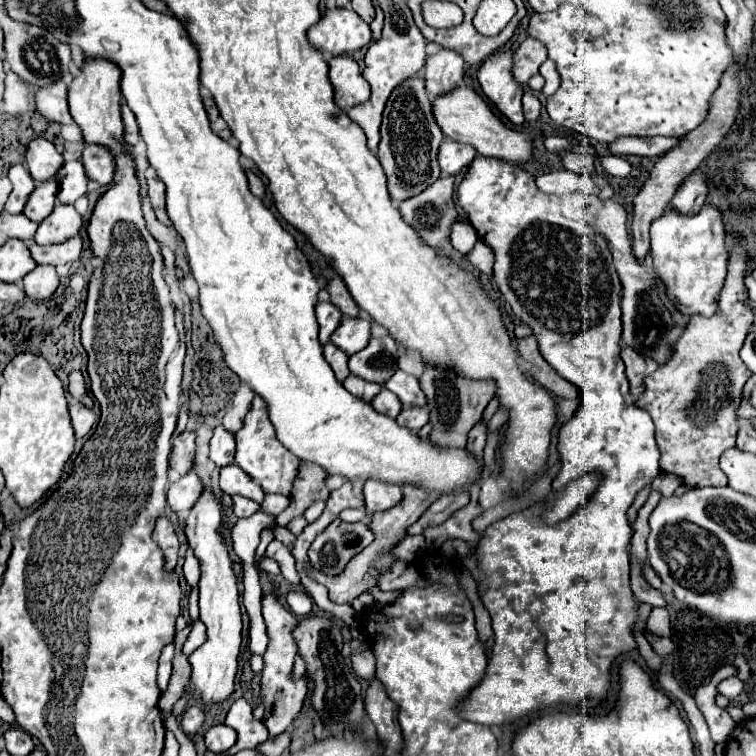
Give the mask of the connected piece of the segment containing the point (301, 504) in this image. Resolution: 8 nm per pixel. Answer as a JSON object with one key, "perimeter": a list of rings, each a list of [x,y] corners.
{"perimeter":[[[303,463],[299,467],[299,477],[293,481],[291,503],[275,519],[278,526],[285,527],[295,517],[302,516],[304,511],[315,501],[327,501],[325,487],[327,473],[313,463]]]}

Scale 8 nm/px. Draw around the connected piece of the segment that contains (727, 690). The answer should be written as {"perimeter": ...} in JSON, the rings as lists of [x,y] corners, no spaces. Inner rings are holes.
{"perimeter":[[[727,677],[727,679],[723,679],[723,681],[717,685],[717,691],[719,691],[721,695],[729,697],[729,699],[735,699],[735,697],[739,697],[741,693],[745,693],[747,687],[745,687],[745,683],[741,683],[737,677]]]}

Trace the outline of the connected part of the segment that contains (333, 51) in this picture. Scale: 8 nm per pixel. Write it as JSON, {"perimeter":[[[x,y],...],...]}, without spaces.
{"perimeter":[[[333,9],[309,29],[307,37],[309,43],[325,55],[351,55],[371,43],[371,27],[355,11]]]}

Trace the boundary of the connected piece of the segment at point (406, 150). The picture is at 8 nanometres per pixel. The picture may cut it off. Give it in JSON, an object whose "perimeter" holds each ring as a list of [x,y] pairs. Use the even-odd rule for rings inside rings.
{"perimeter":[[[415,75],[403,85],[397,85],[387,99],[381,123],[381,143],[379,143],[379,161],[387,175],[389,195],[395,203],[401,203],[409,197],[419,195],[427,189],[435,179],[441,177],[437,151],[443,139],[443,131],[439,129],[433,117],[433,105],[425,89],[423,75]]]}

